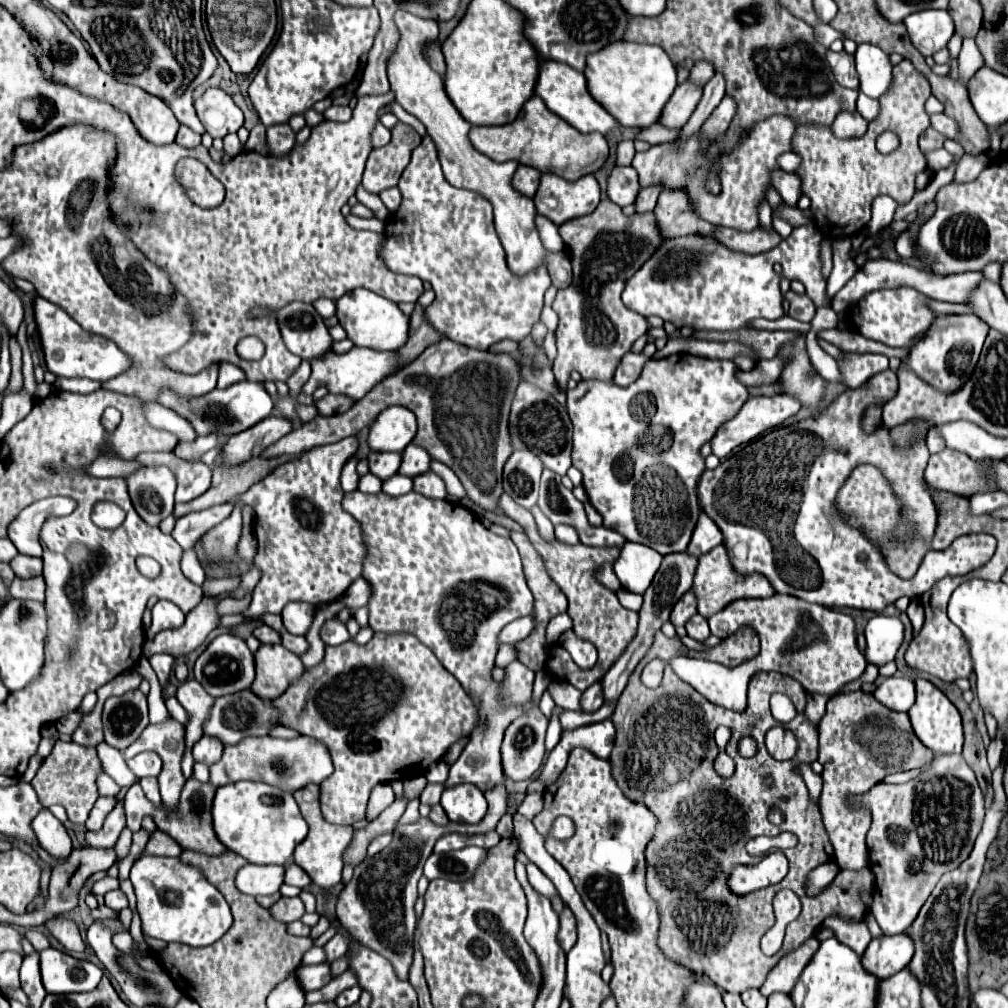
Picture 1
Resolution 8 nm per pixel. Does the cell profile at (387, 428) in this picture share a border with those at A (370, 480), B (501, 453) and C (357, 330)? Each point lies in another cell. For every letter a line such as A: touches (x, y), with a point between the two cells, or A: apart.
A: apart
B: touches (406, 408)
C: apart

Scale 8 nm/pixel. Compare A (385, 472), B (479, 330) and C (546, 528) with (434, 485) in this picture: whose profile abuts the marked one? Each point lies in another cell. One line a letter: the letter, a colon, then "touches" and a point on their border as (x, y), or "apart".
A: apart
B: apart
C: apart

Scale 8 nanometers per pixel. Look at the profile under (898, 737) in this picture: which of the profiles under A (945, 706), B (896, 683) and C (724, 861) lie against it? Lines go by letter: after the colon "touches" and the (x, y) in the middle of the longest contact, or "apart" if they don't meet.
A: touches (918, 736)
B: touches (887, 706)
C: touches (825, 830)

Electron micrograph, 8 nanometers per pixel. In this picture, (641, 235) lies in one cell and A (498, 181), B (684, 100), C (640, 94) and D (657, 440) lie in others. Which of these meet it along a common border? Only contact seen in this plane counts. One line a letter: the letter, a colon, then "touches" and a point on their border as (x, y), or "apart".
A: touches (571, 270)
B: apart
C: apart
D: touches (597, 379)

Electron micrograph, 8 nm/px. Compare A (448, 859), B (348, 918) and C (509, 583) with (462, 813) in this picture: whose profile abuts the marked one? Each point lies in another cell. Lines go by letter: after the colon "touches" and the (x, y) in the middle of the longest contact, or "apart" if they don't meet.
A: apart
B: touches (481, 820)
C: touches (465, 783)

